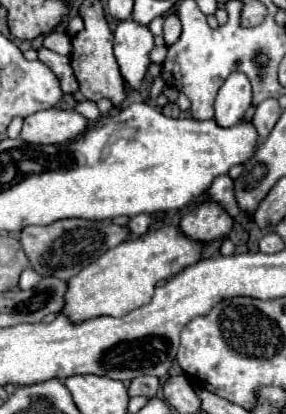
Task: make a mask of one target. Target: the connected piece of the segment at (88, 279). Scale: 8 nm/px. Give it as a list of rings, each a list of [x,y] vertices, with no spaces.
[[[162,226],[158,230],[148,230],[146,234],[124,240],[120,246],[104,252],[96,262],[88,264],[76,278],[68,280],[64,314],[72,322],[82,322],[96,316],[124,316],[130,310],[144,306],[152,300],[154,288],[160,280],[168,280],[180,270],[202,260],[202,250],[206,244],[186,238],[178,226]]]

